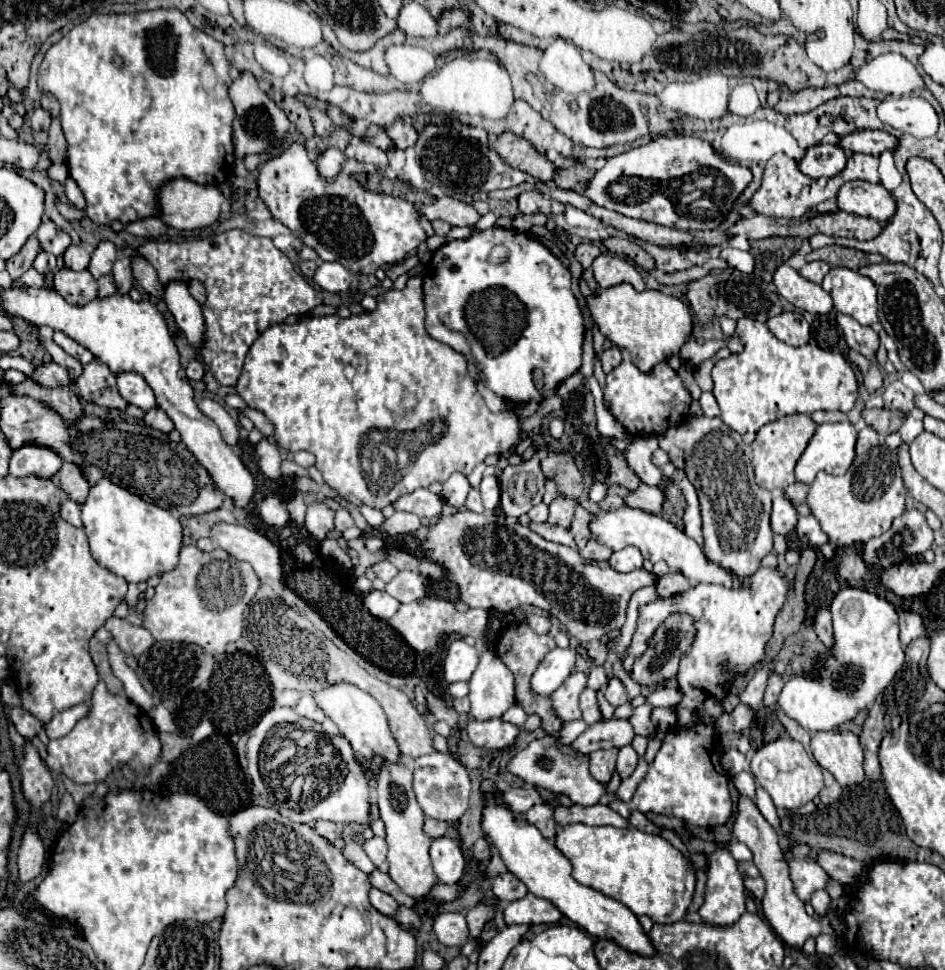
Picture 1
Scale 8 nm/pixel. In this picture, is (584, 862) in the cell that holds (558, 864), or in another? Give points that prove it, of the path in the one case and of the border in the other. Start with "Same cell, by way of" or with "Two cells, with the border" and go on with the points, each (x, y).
Two cells, with the border (555, 845), (563, 853), (563, 856), (566, 856), (571, 861), (572, 875), (575, 877), (575, 880), (578, 880), (579, 882)

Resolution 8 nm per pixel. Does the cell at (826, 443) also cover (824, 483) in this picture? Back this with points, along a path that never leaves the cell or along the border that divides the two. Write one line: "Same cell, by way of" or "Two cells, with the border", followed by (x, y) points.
Two cells, with the border (810, 485), (815, 481), (820, 471), (825, 471), (833, 476), (845, 474), (856, 456)

